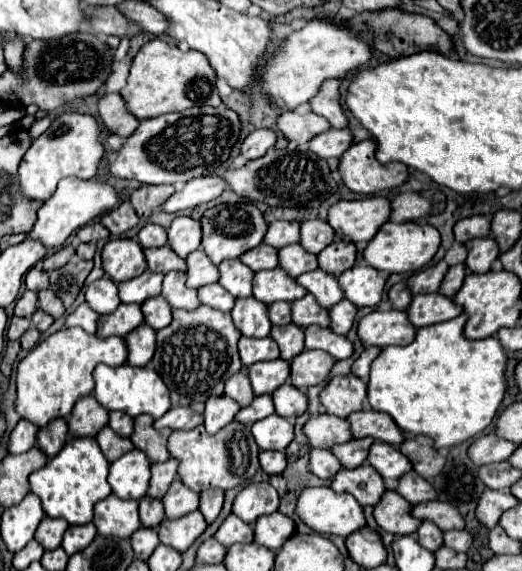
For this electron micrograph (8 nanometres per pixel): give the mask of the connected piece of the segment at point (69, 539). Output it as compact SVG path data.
M88 523L88 525L72 525L64 533L62 549L68 555L74 555L74 553L86 549L92 543L94 537L96 537L96 527L92 523Z

